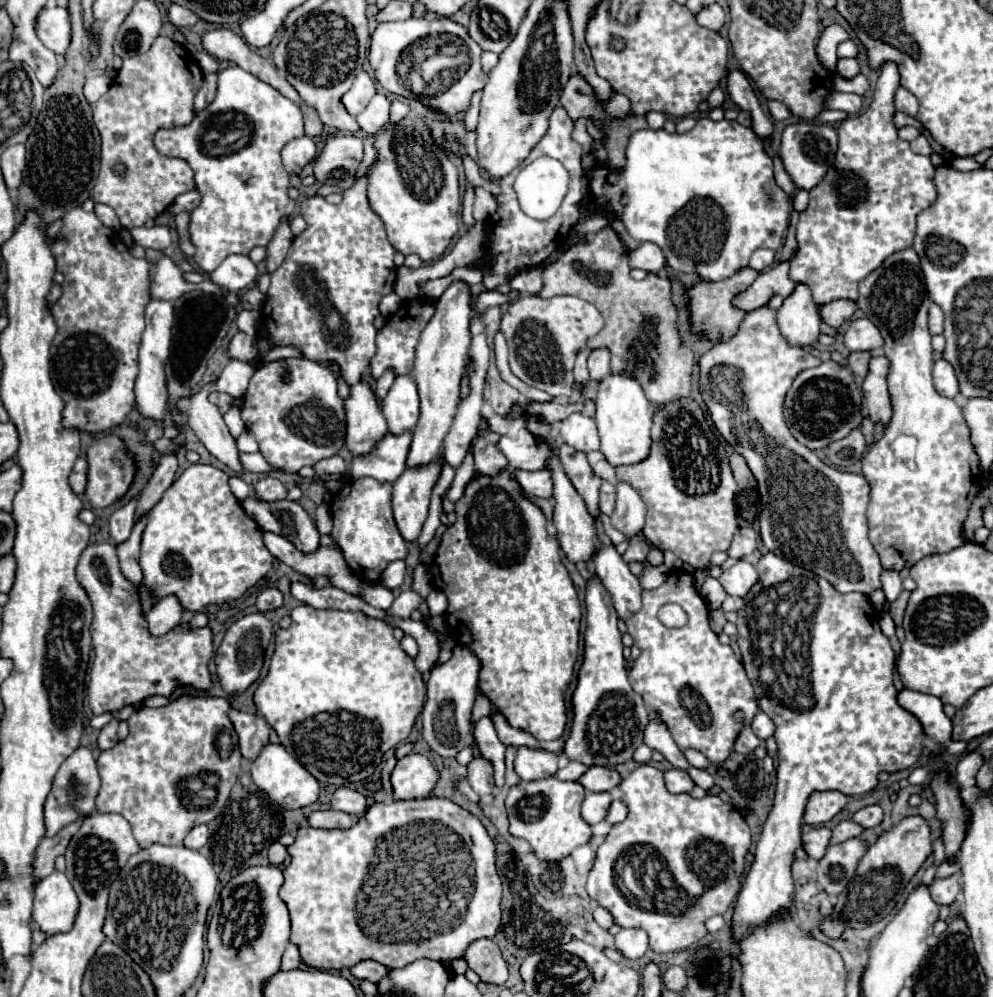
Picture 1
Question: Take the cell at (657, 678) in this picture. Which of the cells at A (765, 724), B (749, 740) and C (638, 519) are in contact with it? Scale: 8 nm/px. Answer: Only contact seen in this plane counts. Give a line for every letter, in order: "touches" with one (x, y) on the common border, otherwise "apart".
A: touches (753, 717)
B: touches (737, 735)
C: apart

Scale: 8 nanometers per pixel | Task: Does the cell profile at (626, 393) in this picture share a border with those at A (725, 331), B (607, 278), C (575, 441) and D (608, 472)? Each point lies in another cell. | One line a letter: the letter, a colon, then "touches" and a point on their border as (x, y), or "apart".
A: apart
B: touches (639, 382)
C: touches (598, 434)
D: touches (606, 459)

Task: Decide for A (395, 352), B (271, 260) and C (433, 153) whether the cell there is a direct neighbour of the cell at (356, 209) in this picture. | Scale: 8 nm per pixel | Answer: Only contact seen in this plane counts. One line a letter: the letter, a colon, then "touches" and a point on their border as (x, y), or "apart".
A: touches (375, 350)
B: touches (284, 257)
C: touches (377, 215)

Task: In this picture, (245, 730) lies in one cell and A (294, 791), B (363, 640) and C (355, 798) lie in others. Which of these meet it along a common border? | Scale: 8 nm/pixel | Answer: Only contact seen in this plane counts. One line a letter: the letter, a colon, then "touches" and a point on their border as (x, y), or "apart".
A: touches (260, 752)
B: touches (264, 718)
C: apart

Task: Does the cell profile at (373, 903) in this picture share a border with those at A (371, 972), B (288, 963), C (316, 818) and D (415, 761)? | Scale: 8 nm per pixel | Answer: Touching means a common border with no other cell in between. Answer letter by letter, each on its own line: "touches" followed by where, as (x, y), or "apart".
A: touches (369, 959)
B: touches (299, 952)
C: touches (332, 828)
D: touches (411, 799)

